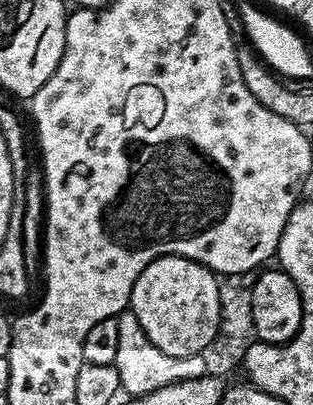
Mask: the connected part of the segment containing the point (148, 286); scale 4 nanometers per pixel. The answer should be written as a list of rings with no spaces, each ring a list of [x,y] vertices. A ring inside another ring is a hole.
[[[169,254],[158,258],[136,280],[130,293],[129,309],[133,310],[140,328],[160,352],[187,358],[202,354],[215,345],[221,324],[218,278],[213,270],[191,258]]]

